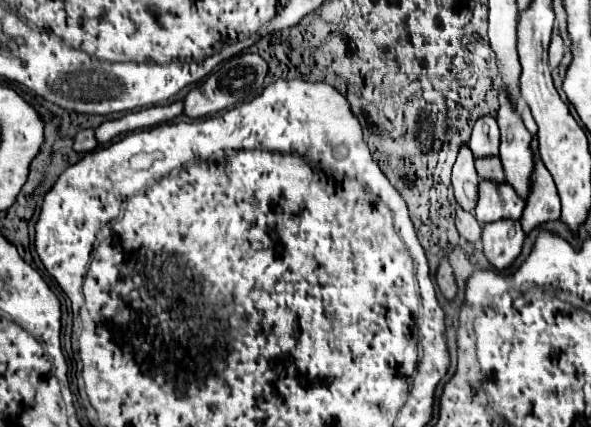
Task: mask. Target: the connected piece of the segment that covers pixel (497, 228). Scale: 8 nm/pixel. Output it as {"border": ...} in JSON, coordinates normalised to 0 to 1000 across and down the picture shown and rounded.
{"border":[[[848,513],[844,522],[817,527],[817,593],[838,630],[861,625],[882,593],[888,541],[882,518]]]}

